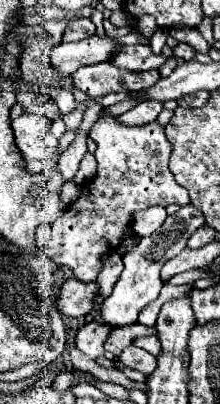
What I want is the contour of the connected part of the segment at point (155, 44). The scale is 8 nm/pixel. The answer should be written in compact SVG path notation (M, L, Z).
M157 28L157 32L151 36L151 50L155 54L159 54L161 48L165 46L165 40L167 40L167 30L165 28Z

